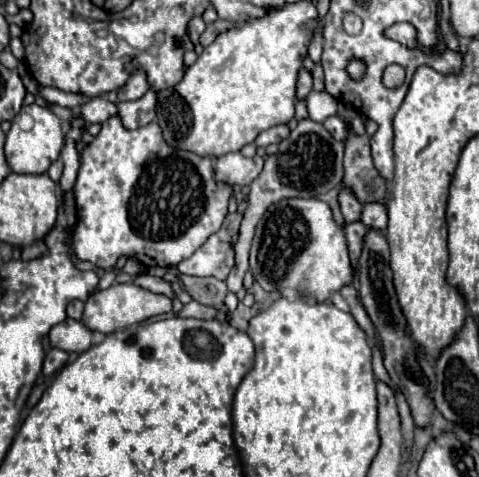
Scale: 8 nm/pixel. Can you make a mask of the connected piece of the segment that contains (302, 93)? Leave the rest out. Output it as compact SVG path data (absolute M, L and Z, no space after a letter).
M303 68L303 70L299 72L299 80L297 80L297 98L299 98L299 100L305 100L307 94L311 92L311 86L313 86L311 74Z

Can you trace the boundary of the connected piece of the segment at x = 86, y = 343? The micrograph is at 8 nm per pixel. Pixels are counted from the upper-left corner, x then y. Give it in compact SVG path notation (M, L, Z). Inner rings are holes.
M67 318L51 328L49 342L55 348L63 348L65 352L85 352L91 346L91 330L73 318Z

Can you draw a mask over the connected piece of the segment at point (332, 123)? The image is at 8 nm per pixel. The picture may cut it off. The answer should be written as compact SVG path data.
M337 116L327 118L323 126L329 130L329 134L331 134L335 140L343 140L343 138L345 138L345 124L343 124L343 120L339 120Z

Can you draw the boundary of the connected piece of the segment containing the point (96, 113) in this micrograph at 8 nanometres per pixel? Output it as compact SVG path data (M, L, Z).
M97 96L81 106L81 116L85 118L87 124L101 124L103 120L111 118L117 114L117 104L111 104L109 100Z

